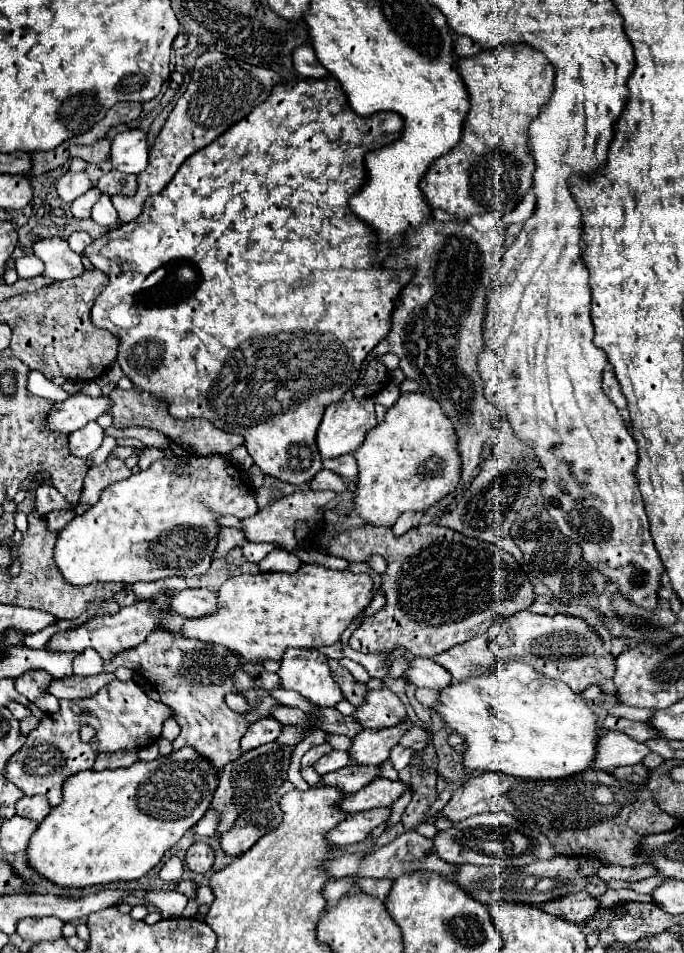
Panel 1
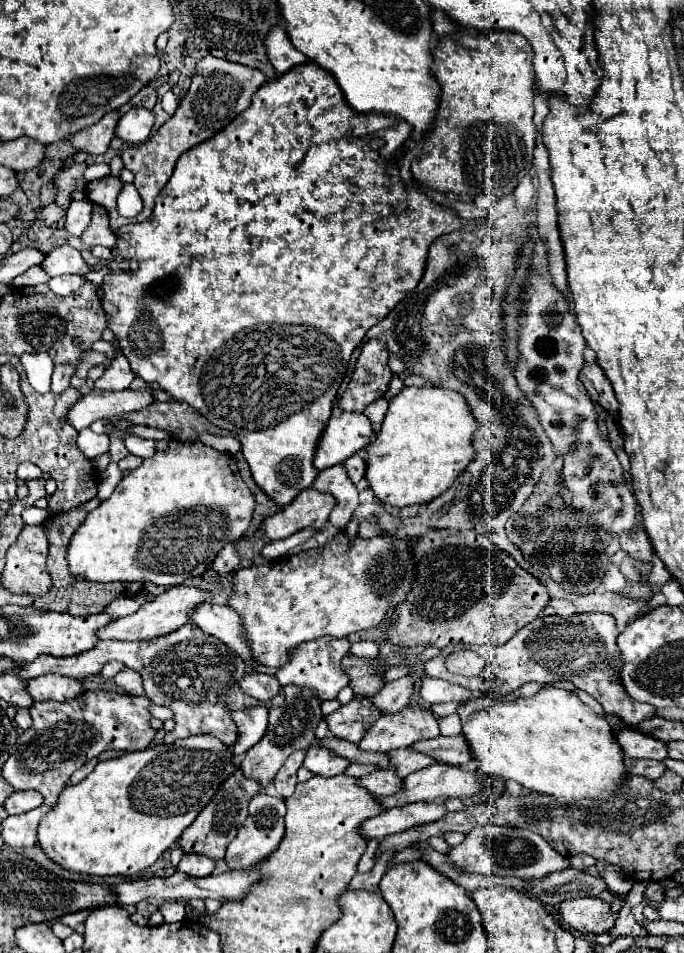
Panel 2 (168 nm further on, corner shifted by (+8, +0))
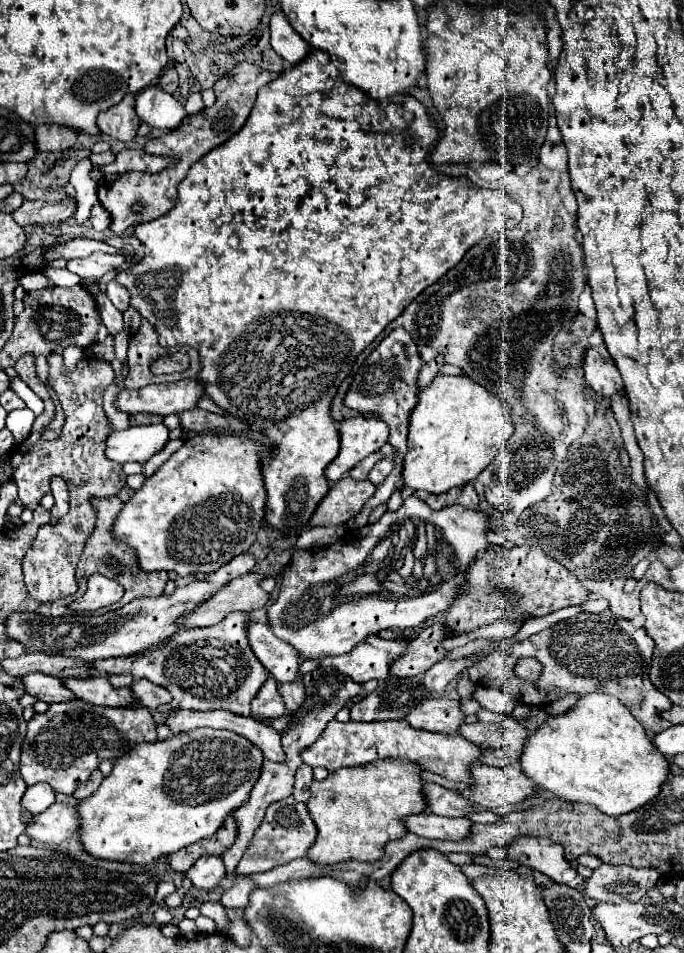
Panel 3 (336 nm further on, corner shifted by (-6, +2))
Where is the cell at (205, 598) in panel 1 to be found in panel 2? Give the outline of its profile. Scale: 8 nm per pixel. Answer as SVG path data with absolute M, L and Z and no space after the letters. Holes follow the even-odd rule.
M209 602L201 604L201 608L193 608L193 612L189 612L189 620L207 634L229 644L249 664L249 668L257 666L257 662L253 662L249 656L247 642L243 640L243 626L237 612L233 612L227 606Z

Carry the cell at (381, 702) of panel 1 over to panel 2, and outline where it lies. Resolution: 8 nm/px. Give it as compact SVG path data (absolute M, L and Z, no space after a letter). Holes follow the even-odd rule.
M403 676L399 680L387 682L381 692L377 692L377 696L373 696L373 704L377 704L377 708L381 708L381 714L393 714L393 712L401 712L401 708L409 706L409 700L413 696L413 684L415 678L413 676Z

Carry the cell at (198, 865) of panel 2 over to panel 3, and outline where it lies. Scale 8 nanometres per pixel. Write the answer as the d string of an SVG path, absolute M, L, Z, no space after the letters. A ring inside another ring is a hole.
M203 856L199 858L191 870L187 870L187 878L199 890L213 890L225 878L225 866L221 856Z

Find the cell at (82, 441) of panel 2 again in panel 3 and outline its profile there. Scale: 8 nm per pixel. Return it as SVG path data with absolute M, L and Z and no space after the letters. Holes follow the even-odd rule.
M163 424L131 426L121 432L113 432L107 438L107 458L125 464L145 464L151 456L159 454L169 442L169 428Z

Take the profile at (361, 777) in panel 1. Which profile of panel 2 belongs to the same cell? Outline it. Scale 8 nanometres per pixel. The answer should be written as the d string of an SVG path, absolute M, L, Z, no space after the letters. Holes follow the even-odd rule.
M375 770L367 776L357 778L357 786L369 790L375 796L387 796L395 794L401 786L401 778L393 770Z

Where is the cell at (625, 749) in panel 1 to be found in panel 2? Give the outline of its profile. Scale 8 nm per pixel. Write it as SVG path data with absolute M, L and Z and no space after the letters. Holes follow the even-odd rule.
M623 728L615 734L617 744L623 750L623 756L627 758L651 758L651 760L663 760L667 758L667 748L663 742L645 736L633 728Z

